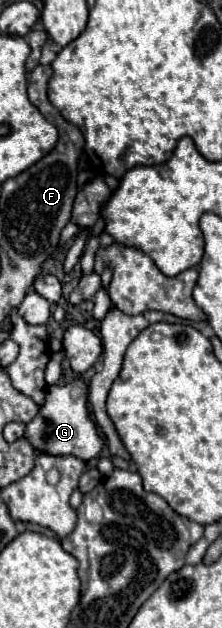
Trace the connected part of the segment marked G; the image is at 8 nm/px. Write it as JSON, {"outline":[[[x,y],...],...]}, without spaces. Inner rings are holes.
{"outline":[[[76,379],[66,385],[50,385],[38,415],[30,423],[26,423],[24,437],[36,451],[46,455],[74,455],[82,461],[98,457],[98,453],[104,447],[104,439],[96,423],[90,419],[86,401],[88,401],[88,385],[82,379]]]}

